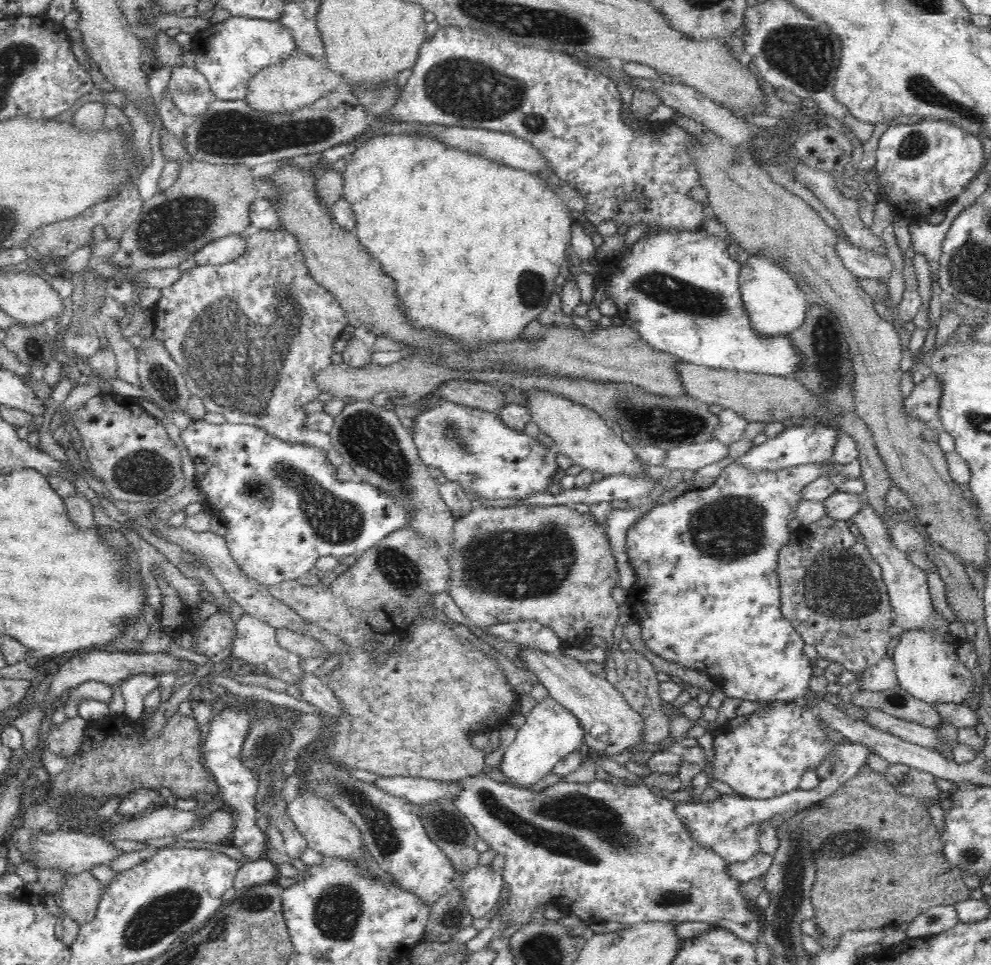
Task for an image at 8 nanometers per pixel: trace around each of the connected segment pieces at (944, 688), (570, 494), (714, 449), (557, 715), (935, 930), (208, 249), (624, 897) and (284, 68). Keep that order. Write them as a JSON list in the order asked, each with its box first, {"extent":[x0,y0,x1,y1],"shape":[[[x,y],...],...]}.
[{"extent":[893,633,973,707],"shape":[[[903,633],[893,652],[893,663],[902,690],[933,707],[937,704],[960,704],[973,684],[973,675],[958,660],[957,652],[948,649],[942,639],[932,637],[930,633]]]},{"extent":[520,476,653,508],"shape":[[[616,476],[616,478],[604,478],[601,481],[594,481],[586,488],[574,487],[570,490],[561,490],[558,494],[552,494],[547,490],[538,492],[532,490],[528,496],[520,496],[520,504],[524,507],[549,507],[566,506],[575,508],[577,503],[591,505],[600,502],[611,502],[612,500],[634,500],[644,492],[650,493],[653,478],[632,479],[628,476]]]},{"extent":[664,439,730,471],"shape":[[[714,439],[700,444],[671,448],[664,466],[669,470],[697,471],[709,464],[726,460],[730,456],[730,445]]]},{"extent":[501,695,585,785],"shape":[[[552,695],[538,700],[528,712],[525,724],[517,730],[516,740],[508,747],[501,770],[521,785],[537,783],[553,766],[570,754],[578,752],[585,742],[585,730],[580,719]]]},{"extent":[907,904,960,939],"shape":[[[956,904],[941,905],[930,908],[922,912],[907,928],[910,939],[916,937],[927,937],[928,935],[938,935],[942,932],[952,930],[956,924],[960,923]]]},{"extent":[194,233,252,265],"shape":[[[250,233],[228,234],[201,248],[195,253],[194,259],[198,265],[232,262],[249,251],[252,237]]]},{"extent":[455,777,760,944],"shape":[[[465,777],[463,784],[467,786],[463,793],[455,800],[455,805],[468,817],[469,822],[476,827],[479,840],[486,841],[489,846],[498,853],[505,855],[504,882],[511,886],[511,899],[504,907],[504,914],[500,919],[514,919],[516,923],[527,923],[535,907],[543,901],[550,901],[552,904],[559,904],[565,912],[574,914],[583,922],[602,923],[618,922],[626,923],[629,926],[638,924],[674,924],[684,923],[704,923],[713,927],[724,927],[729,932],[738,936],[740,939],[756,944],[760,932],[760,922],[758,912],[754,903],[748,902],[744,894],[740,892],[742,882],[734,874],[730,873],[730,864],[720,853],[713,848],[706,846],[699,838],[693,835],[693,830],[687,821],[677,812],[677,803],[668,798],[660,797],[644,784],[622,785],[620,783],[603,780],[593,780],[592,782],[579,782],[560,780],[556,786],[549,786],[537,792],[530,789],[519,788],[508,783],[499,783],[490,777]]]},{"extent":[245,47,345,112],"shape":[[[296,47],[285,60],[268,64],[251,78],[245,99],[252,108],[260,112],[290,112],[328,96],[344,82],[345,74],[332,70],[326,58],[312,57],[308,51]]]}]

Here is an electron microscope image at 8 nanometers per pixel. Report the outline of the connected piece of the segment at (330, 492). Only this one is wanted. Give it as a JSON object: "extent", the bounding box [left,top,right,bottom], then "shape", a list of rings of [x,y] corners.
{"extent":[181,419,415,584],"shape":[[[205,419],[190,422],[186,428],[181,430],[181,438],[190,460],[194,462],[194,468],[196,469],[194,484],[204,493],[204,503],[217,518],[227,525],[228,534],[226,534],[225,538],[228,542],[228,547],[232,551],[234,560],[248,576],[255,578],[262,584],[278,584],[284,582],[284,580],[297,579],[299,576],[308,573],[310,568],[315,566],[316,560],[321,556],[336,556],[339,559],[343,556],[360,556],[366,550],[374,548],[376,544],[380,544],[385,537],[403,527],[410,526],[415,519],[415,514],[411,512],[411,508],[408,508],[401,500],[397,499],[397,496],[392,496],[391,492],[384,490],[381,486],[376,486],[360,479],[340,480],[338,468],[328,460],[328,450],[325,448],[306,445],[306,443],[296,443],[295,441],[280,440],[267,434],[258,426],[232,424],[227,421],[223,424],[214,424]]]}

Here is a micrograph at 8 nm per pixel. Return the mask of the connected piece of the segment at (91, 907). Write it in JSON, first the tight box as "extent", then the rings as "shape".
{"extent":[58,871,107,926],"shape":[[[91,871],[73,875],[64,883],[58,906],[81,926],[93,920],[107,889]]]}

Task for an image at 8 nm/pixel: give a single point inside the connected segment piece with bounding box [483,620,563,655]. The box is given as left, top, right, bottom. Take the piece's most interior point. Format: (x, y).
(536, 636)

